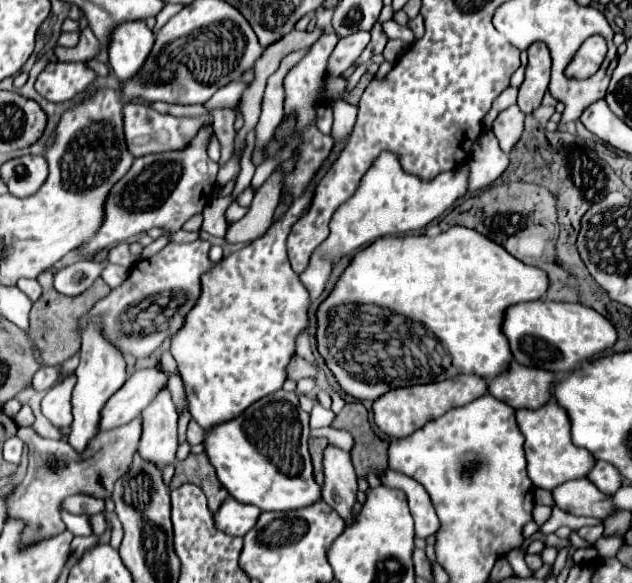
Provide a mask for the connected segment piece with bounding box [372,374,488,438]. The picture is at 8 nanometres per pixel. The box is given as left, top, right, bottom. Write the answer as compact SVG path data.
M462 374L444 382L432 382L432 384L422 384L422 386L408 386L408 388L396 388L386 392L374 402L374 420L378 428L392 436L392 438L404 438L422 428L426 422L436 420L438 416L444 416L448 410L464 406L480 396L486 394L486 380L478 378L474 374Z

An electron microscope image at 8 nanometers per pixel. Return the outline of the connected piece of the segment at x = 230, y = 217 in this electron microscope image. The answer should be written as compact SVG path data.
M238 202L230 204L230 208L226 210L226 220L228 220L228 224L230 224L230 222L236 222L236 220L240 220L240 218L244 218L246 212L248 212L248 208L242 208Z

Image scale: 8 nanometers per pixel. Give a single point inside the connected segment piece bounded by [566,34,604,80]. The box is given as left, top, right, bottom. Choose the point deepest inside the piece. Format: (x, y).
(590, 55)

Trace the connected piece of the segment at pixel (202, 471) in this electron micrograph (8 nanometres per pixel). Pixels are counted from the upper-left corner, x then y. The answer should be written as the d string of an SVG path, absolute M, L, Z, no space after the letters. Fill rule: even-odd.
M206 452L190 454L186 460L176 462L176 474L172 478L170 488L178 488L186 482L196 484L196 486L202 488L202 492L208 498L210 512L216 512L218 506L222 504L222 500L228 498L228 492L226 492L226 488L222 488L220 480L216 478L214 466L210 464Z

